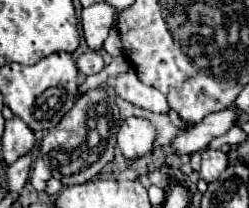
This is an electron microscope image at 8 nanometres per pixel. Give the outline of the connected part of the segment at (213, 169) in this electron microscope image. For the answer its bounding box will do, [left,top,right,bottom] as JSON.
[201,149,227,183]

